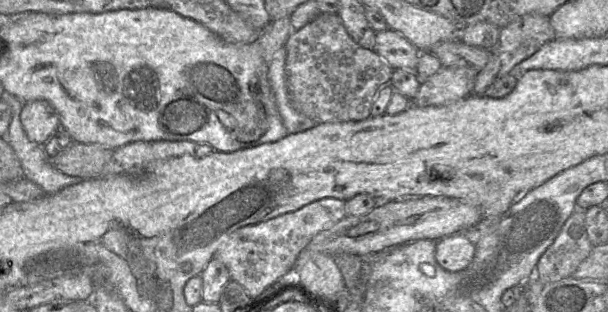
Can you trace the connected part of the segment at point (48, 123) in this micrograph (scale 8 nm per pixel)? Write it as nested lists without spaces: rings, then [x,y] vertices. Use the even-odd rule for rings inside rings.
[[[45,100],[23,102],[19,119],[27,138],[37,144],[43,144],[59,126],[56,110]]]

